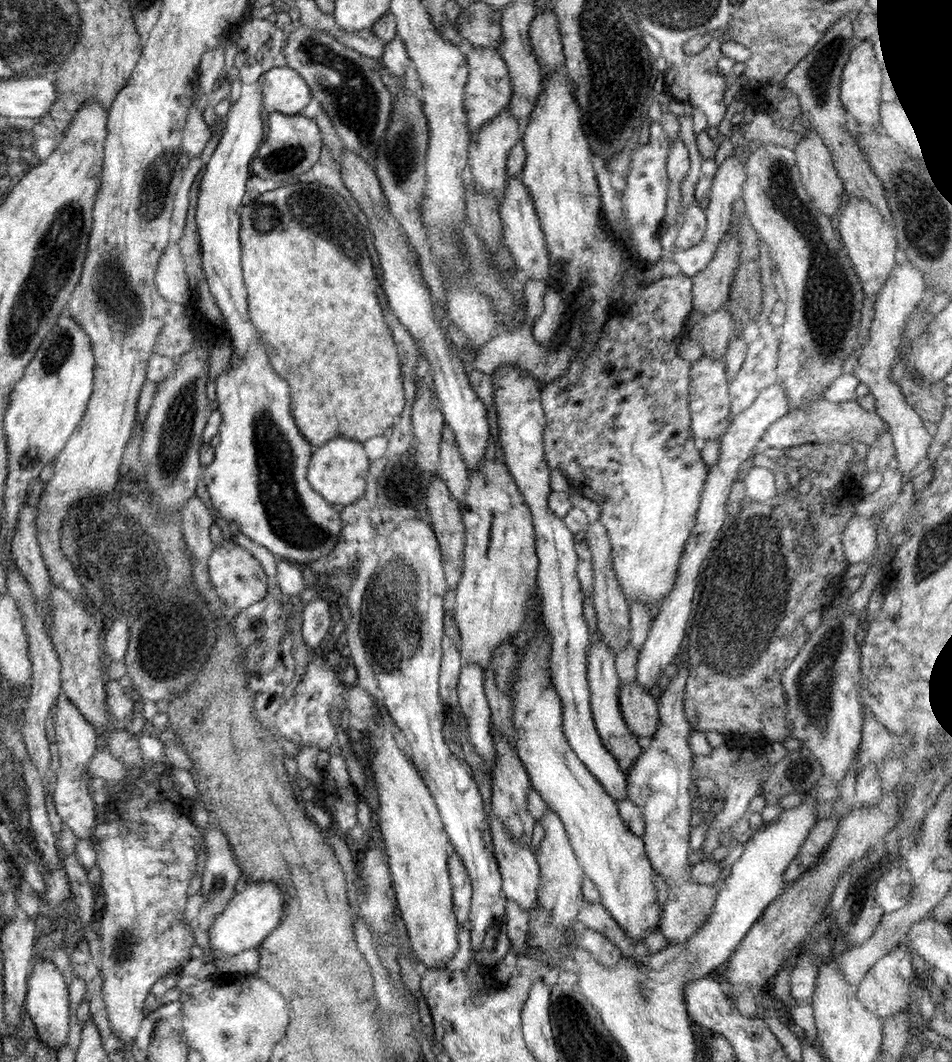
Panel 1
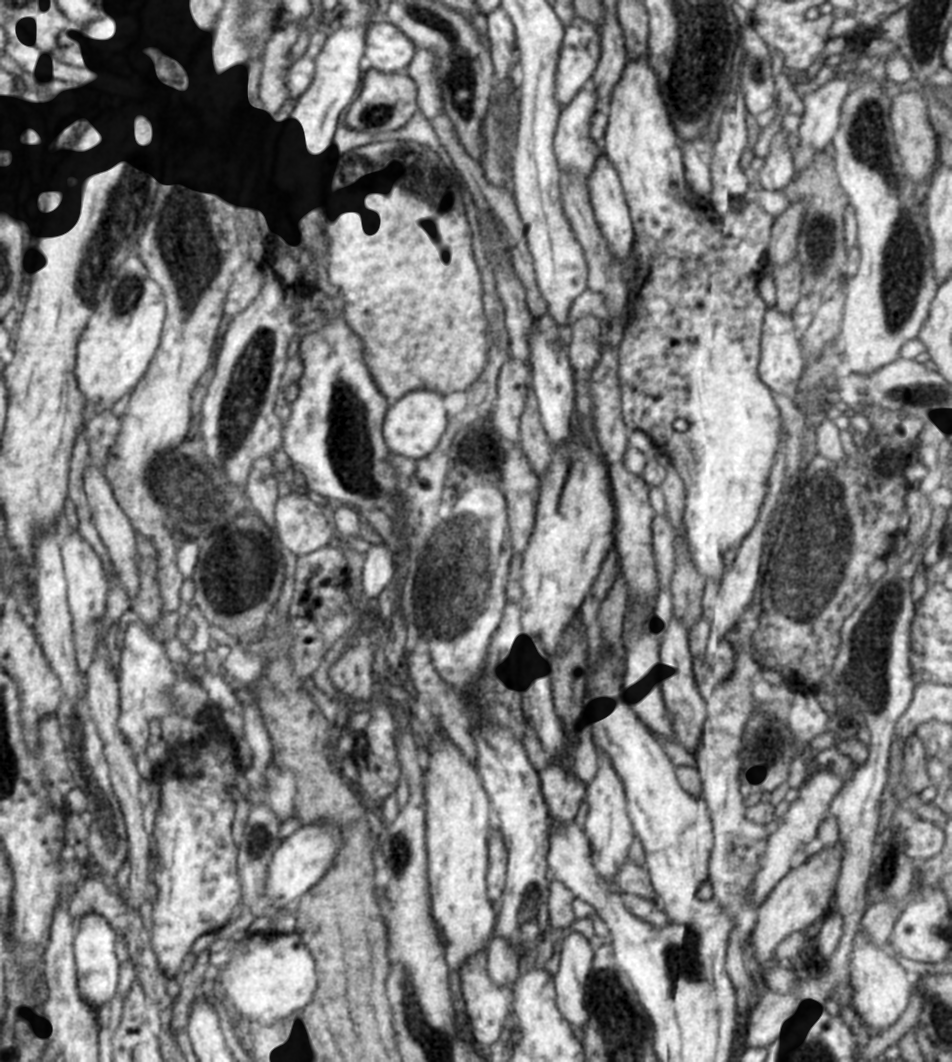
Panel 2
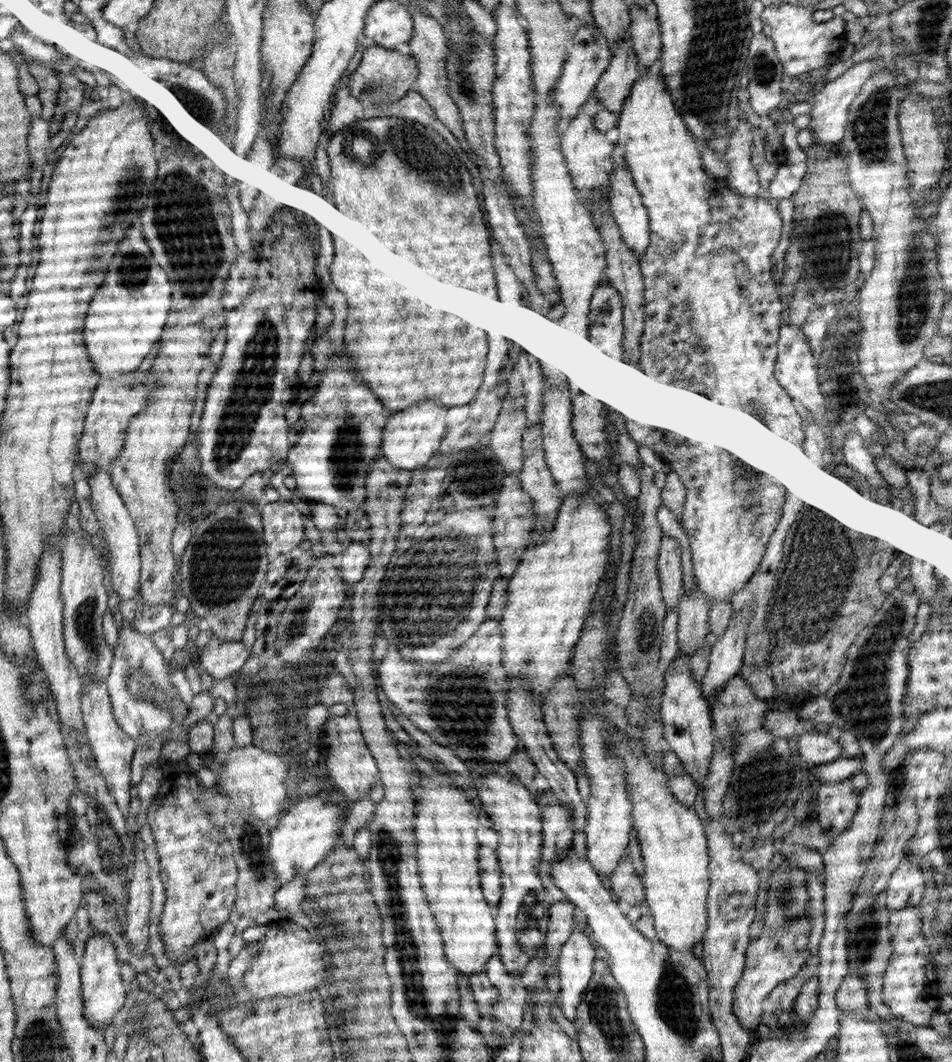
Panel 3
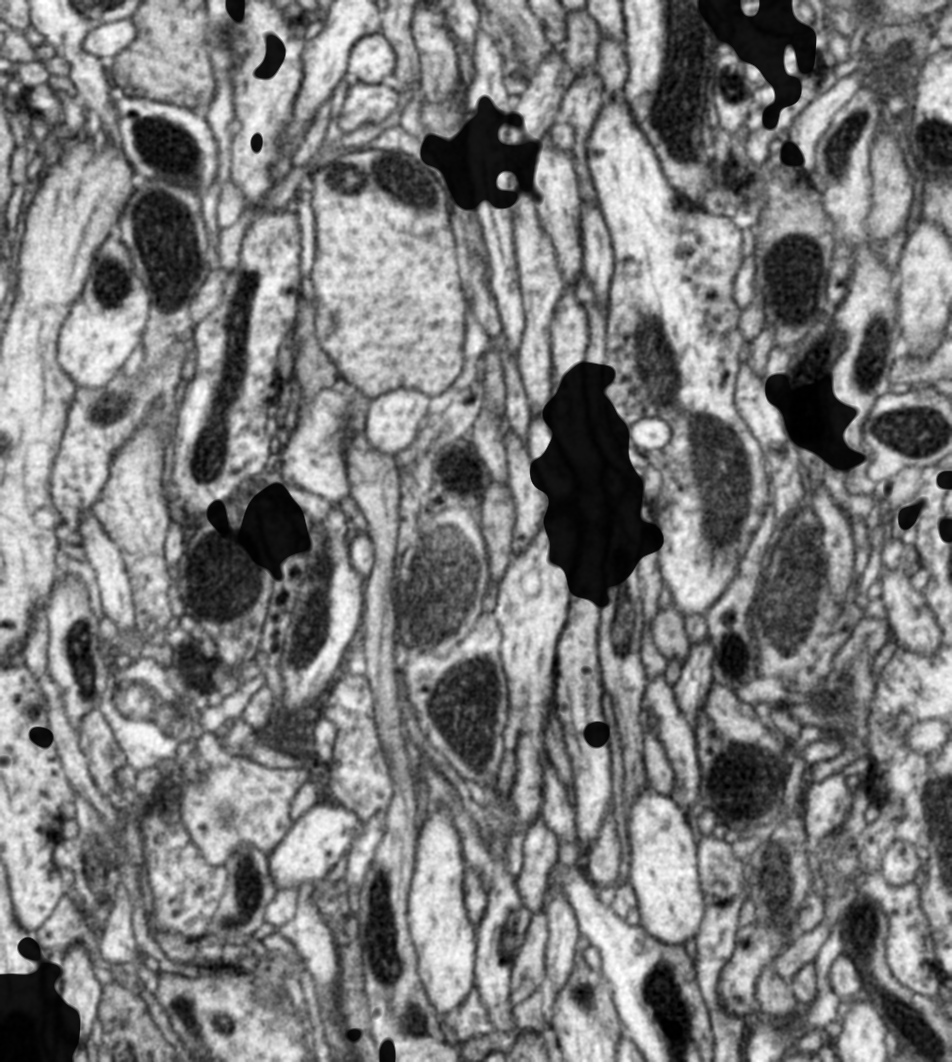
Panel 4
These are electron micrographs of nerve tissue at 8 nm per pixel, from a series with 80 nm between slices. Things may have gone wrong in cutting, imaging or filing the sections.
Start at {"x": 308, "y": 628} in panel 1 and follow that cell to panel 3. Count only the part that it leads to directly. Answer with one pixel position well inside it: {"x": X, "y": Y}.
{"x": 356, "y": 557}

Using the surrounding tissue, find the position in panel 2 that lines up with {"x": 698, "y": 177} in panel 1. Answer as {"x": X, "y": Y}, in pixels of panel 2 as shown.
{"x": 784, "y": 118}

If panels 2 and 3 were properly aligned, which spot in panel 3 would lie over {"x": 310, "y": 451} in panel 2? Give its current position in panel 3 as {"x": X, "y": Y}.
{"x": 307, "y": 458}

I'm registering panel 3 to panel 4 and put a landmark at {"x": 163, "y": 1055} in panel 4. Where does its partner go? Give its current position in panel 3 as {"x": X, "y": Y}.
{"x": 185, "y": 1051}

